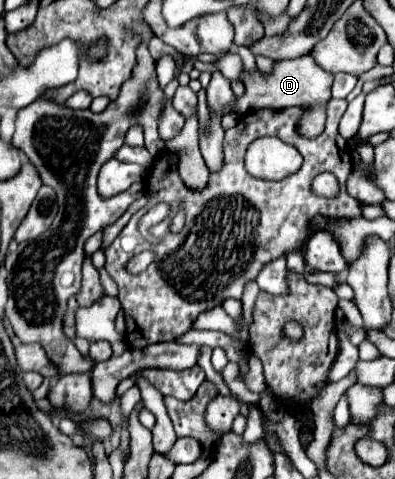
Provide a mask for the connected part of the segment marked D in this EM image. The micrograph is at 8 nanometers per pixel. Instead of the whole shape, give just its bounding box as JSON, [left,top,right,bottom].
[213,54,333,138]

